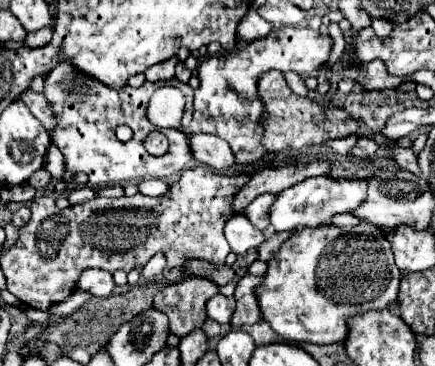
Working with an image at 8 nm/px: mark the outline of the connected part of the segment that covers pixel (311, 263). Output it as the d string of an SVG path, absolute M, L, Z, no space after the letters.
M359 224L353 228L321 226L301 228L291 234L289 240L277 252L277 258L267 262L267 272L255 296L259 302L261 318L285 340L311 342L311 344L335 344L347 338L347 318L363 314L367 310L387 308L399 292L401 272L395 266L391 244L373 224Z

